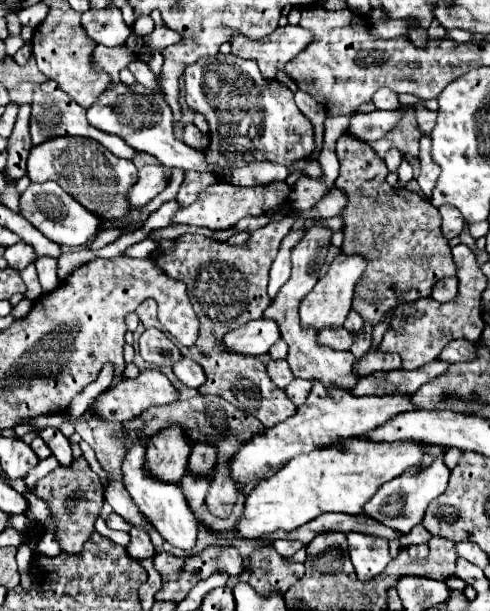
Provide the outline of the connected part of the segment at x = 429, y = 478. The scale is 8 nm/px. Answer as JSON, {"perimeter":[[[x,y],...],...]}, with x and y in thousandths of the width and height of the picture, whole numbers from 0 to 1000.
{"perimeter":[[[869,727],[865,736],[869,736],[869,743],[886,743],[886,756],[878,763],[869,763],[869,769],[853,769],[853,776],[824,776],[820,782],[804,782],[796,789],[780,792],[780,802],[771,802],[771,809],[763,809],[763,815],[755,815],[755,822],[747,822],[747,828],[743,828],[743,838],[751,845],[780,854],[784,861],[824,871],[824,874],[833,874],[845,861],[853,861],[861,854],[873,825],[886,815],[894,815],[898,809],[906,809],[914,786],[918,786],[918,766],[906,759],[910,733],[890,730],[890,727]]]}

